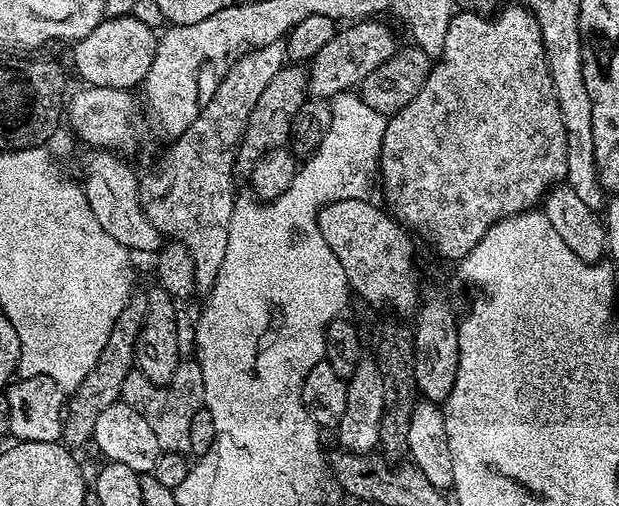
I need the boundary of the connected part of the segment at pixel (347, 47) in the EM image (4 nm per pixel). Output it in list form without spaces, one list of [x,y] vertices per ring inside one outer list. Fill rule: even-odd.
[[[358,19],[347,29],[339,28],[332,35],[332,40],[308,63],[306,88],[311,98],[333,99],[342,93],[349,93],[355,87],[361,86],[362,81],[380,63],[392,59],[392,55],[399,48],[400,42],[394,38],[394,33],[386,25],[381,25],[378,19]]]

